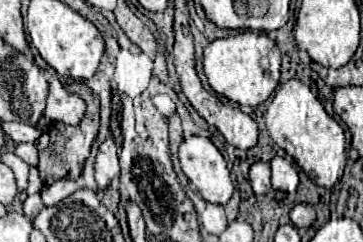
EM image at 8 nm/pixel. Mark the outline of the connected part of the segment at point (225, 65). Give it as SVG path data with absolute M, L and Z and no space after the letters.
M242 31L216 39L204 49L204 73L216 93L242 107L256 107L270 97L280 81L280 51L266 33Z

